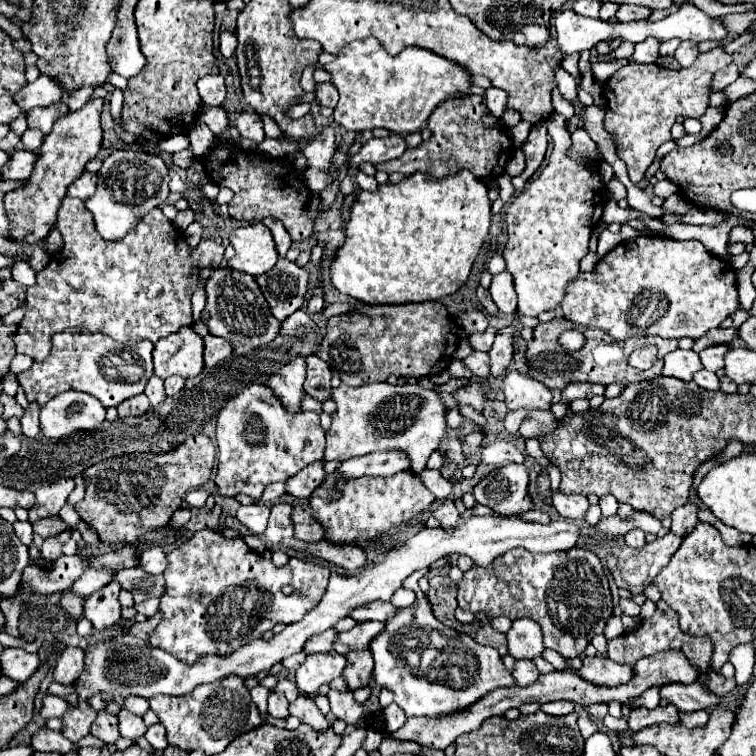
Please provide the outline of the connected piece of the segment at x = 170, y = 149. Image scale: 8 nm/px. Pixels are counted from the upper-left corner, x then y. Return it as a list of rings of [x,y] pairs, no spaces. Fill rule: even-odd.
[[[176,134],[176,136],[170,136],[170,138],[162,138],[158,144],[160,144],[160,150],[164,154],[174,154],[174,152],[186,150],[190,146],[190,138],[186,134]]]

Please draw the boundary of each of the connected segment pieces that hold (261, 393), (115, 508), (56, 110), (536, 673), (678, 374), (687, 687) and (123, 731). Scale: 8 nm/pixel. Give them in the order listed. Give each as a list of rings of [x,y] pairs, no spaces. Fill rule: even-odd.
[[[252,384],[238,396],[230,398],[218,414],[216,446],[218,446],[218,472],[216,486],[222,496],[248,494],[260,498],[264,488],[278,480],[296,476],[308,464],[324,458],[326,434],[320,426],[316,412],[288,412],[270,388],[264,384]]]
[[[194,434],[164,454],[134,452],[102,460],[84,470],[86,498],[74,510],[98,532],[104,544],[134,544],[144,532],[164,528],[172,512],[182,506],[184,496],[210,480],[216,453],[208,436]]]
[[[52,104],[46,108],[32,108],[26,118],[28,118],[28,128],[38,128],[44,134],[52,130],[52,124],[62,116],[62,104]]]
[[[518,660],[512,670],[512,676],[516,678],[516,682],[520,686],[530,686],[530,684],[534,684],[534,680],[540,678],[540,670],[536,668],[536,664],[532,660]]]
[[[674,350],[664,358],[664,376],[674,376],[684,382],[690,382],[702,368],[700,356],[694,350]]]
[[[700,682],[696,684],[666,684],[660,688],[660,696],[674,704],[680,712],[694,712],[694,710],[708,710],[722,702],[716,694],[710,694]]]
[[[122,710],[118,718],[120,718],[118,728],[120,728],[120,736],[122,738],[136,740],[136,738],[140,738],[146,732],[146,724],[142,722],[140,716],[136,716],[136,714],[128,712],[128,710]]]

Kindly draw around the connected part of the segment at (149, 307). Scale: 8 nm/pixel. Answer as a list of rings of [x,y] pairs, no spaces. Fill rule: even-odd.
[[[66,196],[58,208],[58,222],[56,228],[64,238],[64,248],[54,254],[44,270],[38,272],[36,284],[26,288],[28,310],[20,322],[20,328],[14,336],[16,350],[20,354],[28,354],[34,362],[40,362],[52,350],[52,336],[56,332],[64,332],[66,328],[78,328],[86,332],[102,332],[108,334],[112,340],[126,344],[126,342],[140,342],[140,340],[156,340],[176,332],[182,326],[192,326],[192,294],[196,286],[202,282],[200,272],[206,266],[218,268],[222,262],[224,246],[214,240],[200,240],[196,248],[192,248],[184,232],[176,230],[176,226],[162,214],[160,208],[152,208],[128,236],[118,242],[104,240],[92,222],[84,220],[84,208],[80,198]]]

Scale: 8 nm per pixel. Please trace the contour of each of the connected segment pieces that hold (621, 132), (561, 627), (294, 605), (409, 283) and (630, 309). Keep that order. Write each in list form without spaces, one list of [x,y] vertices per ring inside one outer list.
[[[724,44],[704,52],[690,68],[682,68],[680,72],[660,68],[656,64],[628,64],[618,70],[606,84],[604,96],[608,104],[608,112],[604,118],[604,126],[610,134],[614,134],[618,142],[618,156],[626,162],[632,184],[638,184],[644,178],[646,168],[654,162],[656,150],[670,140],[670,128],[678,116],[684,118],[700,118],[710,102],[712,80],[718,68],[724,68],[732,62],[732,54],[724,50]]]
[[[512,548],[512,552],[506,552],[498,556],[492,564],[486,568],[472,566],[468,572],[464,572],[464,578],[458,582],[458,606],[462,610],[470,612],[482,612],[484,616],[506,616],[510,620],[518,618],[532,618],[542,626],[546,648],[560,652],[566,658],[578,658],[590,640],[596,634],[602,634],[606,628],[606,620],[614,614],[612,594],[608,586],[608,576],[602,566],[602,560],[586,550],[586,548],[570,548],[568,552],[548,552],[548,554],[534,554],[526,552],[526,548]]]
[[[204,528],[168,552],[168,568],[164,578],[166,594],[160,598],[160,612],[164,616],[150,634],[150,644],[176,656],[178,660],[184,660],[184,664],[194,664],[200,656],[208,654],[228,656],[228,652],[242,648],[248,640],[262,638],[262,634],[272,630],[276,624],[292,624],[302,620],[304,614],[322,600],[330,570],[298,558],[290,558],[288,564],[276,568],[270,560],[252,552],[242,538],[228,538],[222,532]]]
[[[464,170],[464,172],[458,172],[454,176],[448,176],[448,178],[442,178],[442,180],[436,180],[424,172],[416,172],[414,176],[408,176],[404,178],[400,184],[384,184],[380,186],[376,192],[366,192],[362,190],[350,210],[350,220],[346,222],[344,226],[344,232],[346,232],[346,242],[344,246],[338,250],[334,262],[330,264],[330,278],[332,278],[332,284],[336,290],[340,290],[342,294],[348,294],[364,304],[408,304],[408,302],[428,302],[428,300],[440,300],[448,294],[454,294],[456,290],[460,290],[468,276],[470,276],[470,268],[476,260],[476,256],[480,254],[482,250],[482,244],[488,236],[488,230],[490,230],[490,208],[492,208],[492,202],[488,200],[488,188],[476,180],[476,176],[472,176],[472,172]]]
[[[666,236],[622,240],[612,252],[608,252],[592,272],[580,274],[564,296],[564,318],[588,328],[600,328],[614,340],[628,340],[636,336],[660,336],[660,338],[702,338],[708,330],[718,328],[740,306],[736,288],[736,270],[728,260],[710,254],[698,240],[672,240]]]

